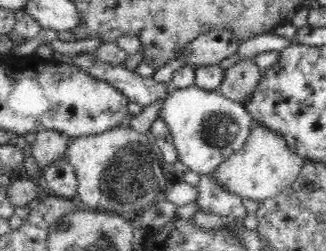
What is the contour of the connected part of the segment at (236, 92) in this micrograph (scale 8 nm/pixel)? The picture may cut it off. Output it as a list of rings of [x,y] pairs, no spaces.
[[[240,58],[238,62],[223,69],[223,74],[218,91],[240,103],[244,96],[251,96],[255,83],[263,76],[254,58]]]

